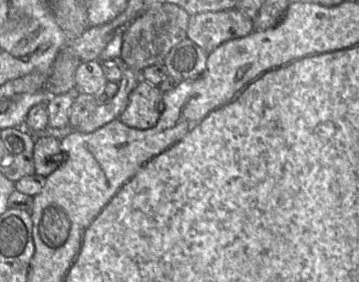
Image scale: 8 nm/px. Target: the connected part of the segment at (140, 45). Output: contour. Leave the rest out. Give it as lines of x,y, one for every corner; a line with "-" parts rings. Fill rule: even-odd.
174,3
155,4
134,19
122,35
120,58
127,67
136,72
144,68
163,64
170,50
187,38
190,15

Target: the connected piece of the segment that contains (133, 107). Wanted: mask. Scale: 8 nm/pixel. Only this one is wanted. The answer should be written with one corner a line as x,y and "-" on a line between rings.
141,79
131,92
119,119
132,128
150,129
157,124
162,111
162,92

